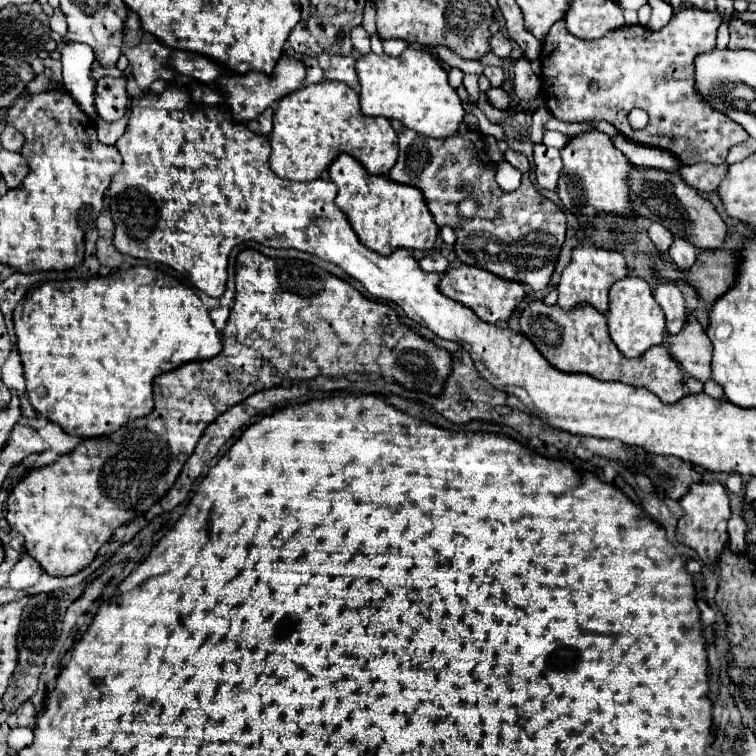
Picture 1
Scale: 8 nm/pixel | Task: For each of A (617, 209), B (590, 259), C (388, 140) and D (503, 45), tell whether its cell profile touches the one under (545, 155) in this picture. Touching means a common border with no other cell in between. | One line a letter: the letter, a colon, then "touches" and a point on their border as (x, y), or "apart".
A: touches (560, 169)
B: apart
C: apart
D: apart

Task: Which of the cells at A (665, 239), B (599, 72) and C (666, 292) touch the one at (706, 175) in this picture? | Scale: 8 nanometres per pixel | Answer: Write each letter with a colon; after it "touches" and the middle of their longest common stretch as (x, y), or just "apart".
A: apart
B: touches (704, 161)
C: apart

